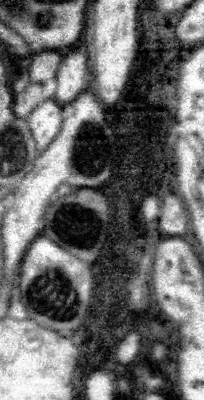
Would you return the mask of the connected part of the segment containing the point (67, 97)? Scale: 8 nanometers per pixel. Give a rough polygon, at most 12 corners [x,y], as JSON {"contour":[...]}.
{"contour":[[87,50],[63,56],[55,76],[60,105],[84,90]]}

